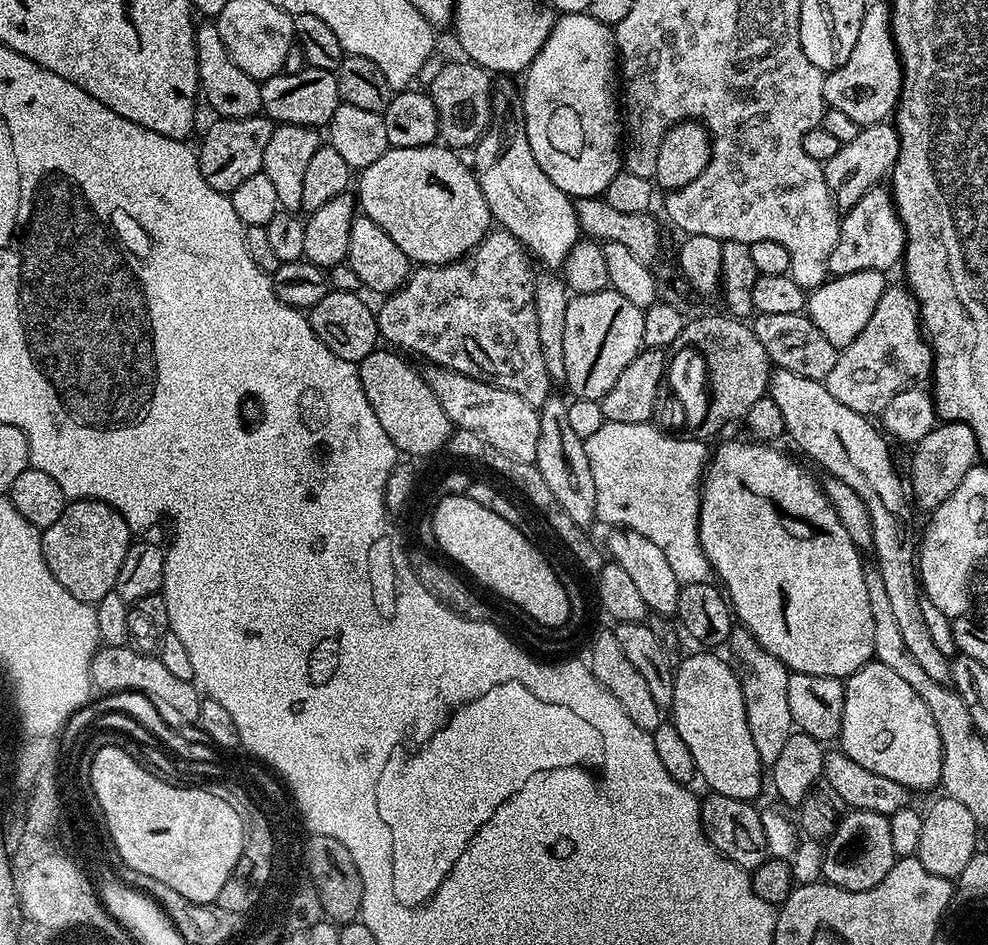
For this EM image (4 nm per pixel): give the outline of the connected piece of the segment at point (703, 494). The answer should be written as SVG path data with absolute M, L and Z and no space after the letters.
M768 442L752 444L724 444L715 449L700 489L700 545L706 558L712 564L712 571L718 577L735 619L758 641L774 658L778 658L792 672L808 675L824 675L837 678L853 676L858 669L872 659L874 650L874 618L870 618L870 598L866 598L865 561L860 561L861 549L846 534L846 526L838 518L834 506L821 490L817 477L811 476L804 468L799 468L790 457Z

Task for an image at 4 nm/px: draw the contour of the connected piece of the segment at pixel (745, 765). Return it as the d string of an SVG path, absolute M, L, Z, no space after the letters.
M710 650L686 657L678 666L672 684L674 708L678 712L694 712L694 722L698 726L708 728L680 728L686 746L690 746L690 754L694 754L694 762L699 777L705 780L711 791L726 794L726 798L755 801L762 788L762 771L764 765L755 753L746 752L740 758L740 776L728 776L728 768L724 764L716 764L716 736L741 736L743 743L750 746L751 738L749 722L746 720L745 699L742 698L740 680L735 669L725 660L710 653Z

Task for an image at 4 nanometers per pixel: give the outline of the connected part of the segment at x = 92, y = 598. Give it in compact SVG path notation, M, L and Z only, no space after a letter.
M72 500L65 503L62 510L62 518L58 518L58 522L54 522L54 526L43 529L40 533L40 541L42 542L42 554L46 558L46 566L50 566L50 574L54 574L54 578L58 578L58 582L62 582L62 586L66 586L66 590L70 590L70 594L74 594L74 598L78 598L82 602L95 606L99 600L106 598L108 592L113 591L116 586L116 579L118 578L118 570L122 570L122 558L126 558L126 550L129 544L133 543L134 536L128 529L129 521L117 510L111 508L105 500Z

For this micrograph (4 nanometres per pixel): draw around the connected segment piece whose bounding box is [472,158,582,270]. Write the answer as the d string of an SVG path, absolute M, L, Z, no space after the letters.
M533 158L530 164L472 164L475 176L480 176L478 186L486 198L491 219L496 220L503 231L509 232L531 252L531 255L544 263L543 267L548 270L563 269L564 260L570 254L570 250L575 246L576 241L581 239L582 233L579 222L576 221L576 207L573 197L564 193L561 188L554 186L550 178L546 178L545 171L538 164L538 160Z

